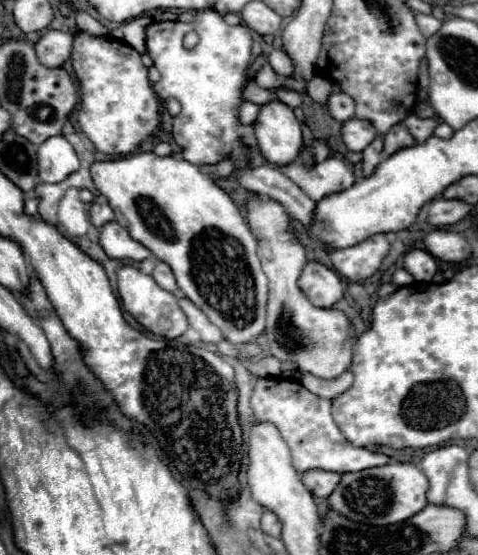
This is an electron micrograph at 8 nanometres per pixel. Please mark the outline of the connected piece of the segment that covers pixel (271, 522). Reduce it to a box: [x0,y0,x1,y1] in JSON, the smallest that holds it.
[261,511,281,537]

